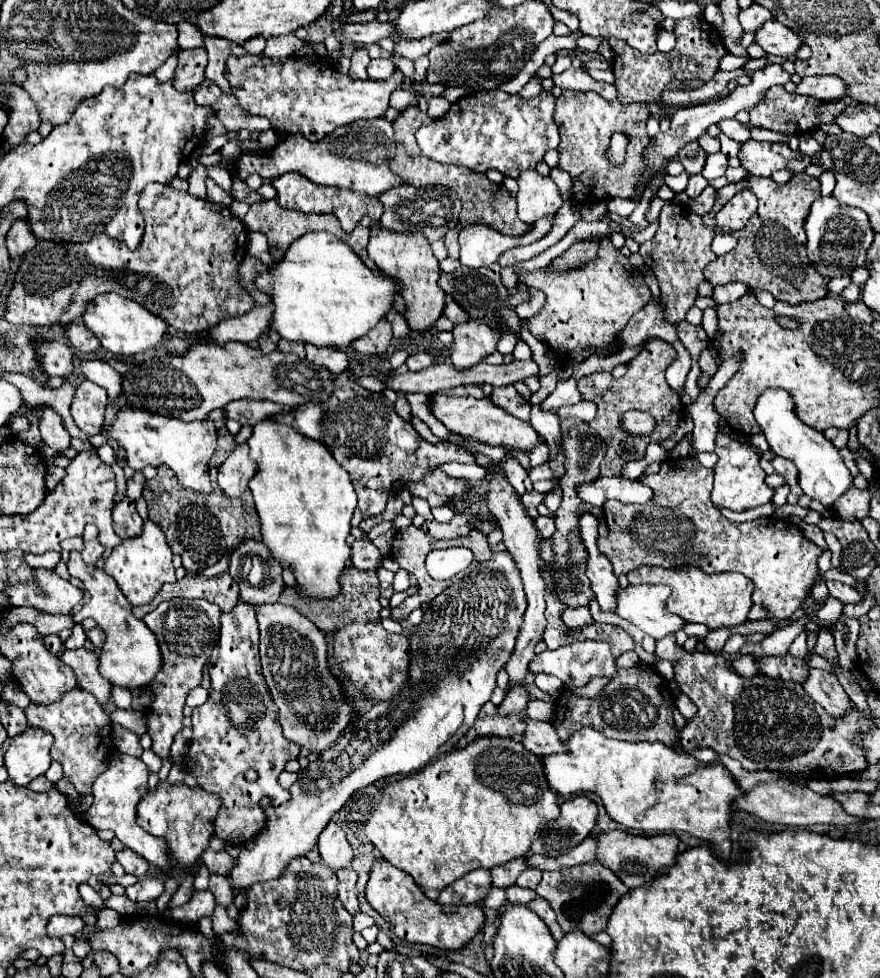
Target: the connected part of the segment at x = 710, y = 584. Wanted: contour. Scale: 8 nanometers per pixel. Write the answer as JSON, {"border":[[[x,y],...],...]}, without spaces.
{"border":[[[638,567],[628,573],[630,585],[642,585],[642,583],[662,583],[672,589],[672,595],[668,597],[668,611],[680,615],[682,619],[688,619],[690,623],[704,623],[710,629],[728,627],[728,625],[742,625],[748,619],[748,611],[752,607],[752,589],[754,583],[740,575],[740,573],[714,573],[708,575],[700,571],[698,567],[678,567],[678,569],[662,569],[662,567]]]}

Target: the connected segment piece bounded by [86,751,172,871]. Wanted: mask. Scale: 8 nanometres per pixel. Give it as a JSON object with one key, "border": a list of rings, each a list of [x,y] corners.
{"border":[[[112,753],[110,755],[110,763],[108,769],[104,773],[100,773],[92,785],[92,795],[94,795],[94,803],[92,807],[86,811],[86,821],[94,827],[94,829],[110,829],[116,833],[116,839],[120,839],[128,849],[140,853],[148,863],[158,865],[164,871],[170,871],[172,861],[168,857],[168,845],[164,843],[164,839],[160,837],[152,837],[148,835],[142,827],[138,827],[136,823],[136,805],[140,803],[142,795],[148,793],[146,789],[148,783],[148,767],[132,757],[132,755],[124,755],[124,753]]]}

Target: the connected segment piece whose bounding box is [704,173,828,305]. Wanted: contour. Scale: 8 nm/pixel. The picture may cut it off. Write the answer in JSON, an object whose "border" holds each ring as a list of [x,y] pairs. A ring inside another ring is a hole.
{"border":[[[798,173],[782,185],[764,177],[748,177],[744,183],[758,195],[760,211],[750,217],[746,229],[734,233],[738,245],[726,255],[716,257],[716,261],[706,267],[706,279],[712,285],[744,281],[748,287],[768,291],[774,295],[774,299],[786,301],[790,305],[822,299],[828,293],[828,279],[808,267],[810,261],[806,257],[806,233],[802,227],[810,205],[820,197],[818,179]]]}

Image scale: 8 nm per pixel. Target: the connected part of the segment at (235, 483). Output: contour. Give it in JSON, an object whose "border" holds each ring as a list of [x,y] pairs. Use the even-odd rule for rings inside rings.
{"border":[[[240,443],[218,467],[218,485],[228,497],[238,497],[256,473],[256,463],[248,457],[248,443]]]}

